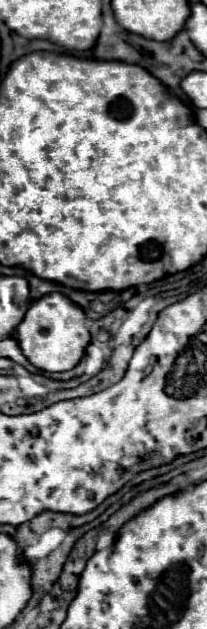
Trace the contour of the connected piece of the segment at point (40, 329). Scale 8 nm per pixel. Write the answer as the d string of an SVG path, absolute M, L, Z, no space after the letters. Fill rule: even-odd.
M61 292L45 294L43 298L35 300L31 308L25 312L25 318L17 326L17 340L19 348L25 358L39 370L45 372L65 372L79 364L85 354L85 348L91 342L91 334L87 328L87 316L79 304L71 298L63 296Z

